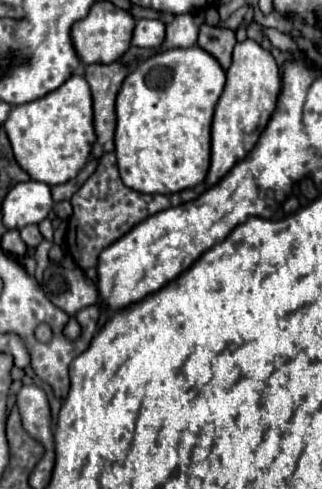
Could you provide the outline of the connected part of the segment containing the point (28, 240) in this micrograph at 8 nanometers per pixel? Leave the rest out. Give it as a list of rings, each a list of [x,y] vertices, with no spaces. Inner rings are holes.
[[[37,224],[25,226],[25,228],[21,230],[21,238],[23,238],[23,242],[25,242],[29,248],[35,248],[35,246],[43,240],[43,236],[41,236],[41,232],[39,232],[39,226],[37,226]]]

